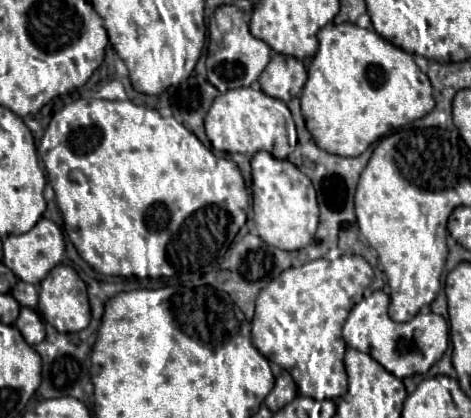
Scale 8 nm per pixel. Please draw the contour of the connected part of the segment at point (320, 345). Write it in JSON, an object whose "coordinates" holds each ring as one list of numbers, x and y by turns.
{"coordinates":[[341,255,335,261,315,259,301,267,285,269,279,277,275,277,265,289,261,289,257,297,257,307,253,315,251,341,269,361,281,365,291,373,299,391,317,401,323,399,339,399,347,389,347,373,343,365,345,341,341,337,341,327,349,311,363,299,363,294,373,281,373,269,361,255]]}

